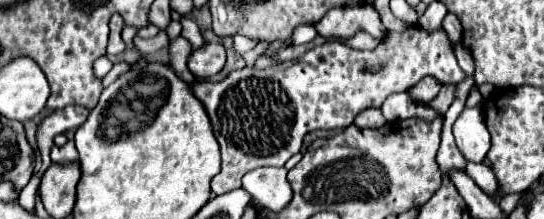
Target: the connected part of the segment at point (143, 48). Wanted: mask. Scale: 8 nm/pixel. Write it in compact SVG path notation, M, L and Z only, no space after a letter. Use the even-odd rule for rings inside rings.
M159 32L155 38L149 38L149 40L143 40L143 38L135 38L133 40L133 44L135 44L135 48L141 52L141 54L151 54L151 52L157 52L157 50L161 50L163 46L167 46L169 44L169 38L167 38L167 34L165 32Z

